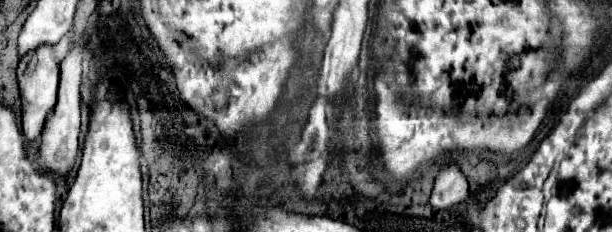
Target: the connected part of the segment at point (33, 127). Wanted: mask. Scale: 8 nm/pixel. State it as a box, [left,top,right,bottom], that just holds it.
[18,46,60,142]

